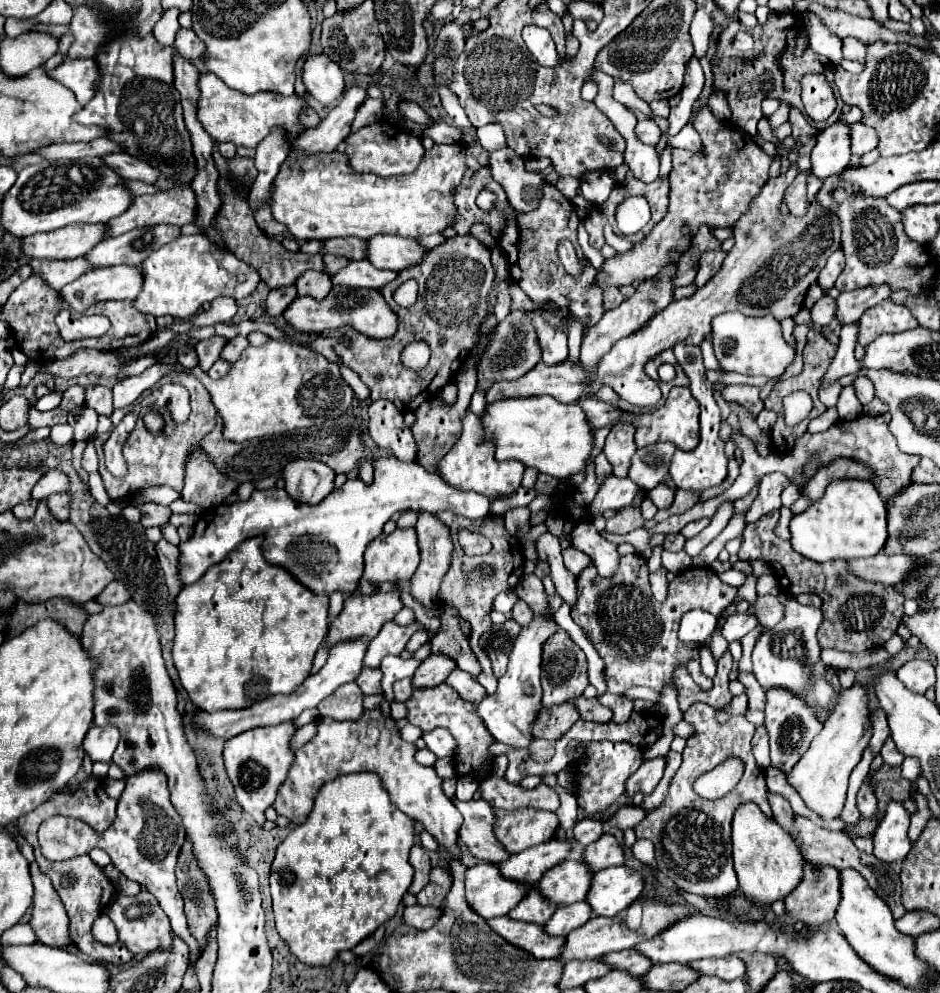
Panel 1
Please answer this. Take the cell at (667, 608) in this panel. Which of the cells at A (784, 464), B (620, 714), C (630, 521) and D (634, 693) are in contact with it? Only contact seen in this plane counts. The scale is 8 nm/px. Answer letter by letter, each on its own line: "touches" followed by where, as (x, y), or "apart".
A: touches (641, 555)
B: touches (613, 693)
C: apart
D: touches (642, 686)

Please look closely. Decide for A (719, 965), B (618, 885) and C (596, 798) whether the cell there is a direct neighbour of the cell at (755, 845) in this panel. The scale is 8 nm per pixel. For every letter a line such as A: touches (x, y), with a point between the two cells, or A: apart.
A: apart
B: apart
C: apart

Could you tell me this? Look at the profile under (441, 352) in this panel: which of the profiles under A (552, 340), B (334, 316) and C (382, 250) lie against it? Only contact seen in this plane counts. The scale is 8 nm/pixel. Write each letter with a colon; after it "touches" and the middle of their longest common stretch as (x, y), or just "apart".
A: apart
B: touches (366, 333)
C: touches (415, 264)

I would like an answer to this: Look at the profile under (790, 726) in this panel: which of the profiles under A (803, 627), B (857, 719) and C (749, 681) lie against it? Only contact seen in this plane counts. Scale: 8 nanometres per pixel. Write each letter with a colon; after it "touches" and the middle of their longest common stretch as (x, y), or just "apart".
A: touches (794, 694)
B: touches (808, 747)
C: touches (766, 700)

